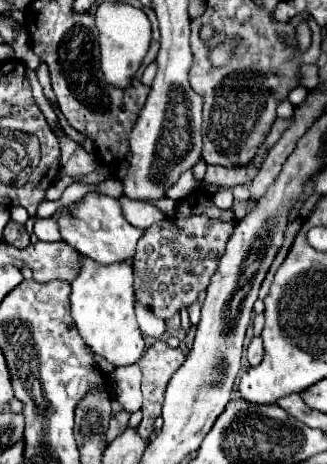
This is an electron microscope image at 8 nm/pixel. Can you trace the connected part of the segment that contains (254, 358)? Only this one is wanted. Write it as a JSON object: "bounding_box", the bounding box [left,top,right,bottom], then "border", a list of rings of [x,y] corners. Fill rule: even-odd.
{"bounding_box":[246,336,264,366],"border":[[[258,336],[258,338],[254,338],[254,340],[250,342],[250,346],[248,346],[248,350],[246,350],[246,358],[248,358],[250,366],[260,364],[260,362],[262,362],[262,354],[264,354],[264,350],[262,350],[262,338]]]}

